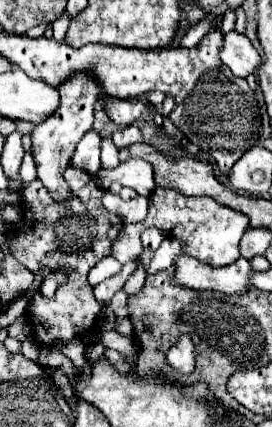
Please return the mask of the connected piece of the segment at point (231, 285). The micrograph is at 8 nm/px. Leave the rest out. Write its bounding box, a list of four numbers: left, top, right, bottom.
[174,257,252,293]

